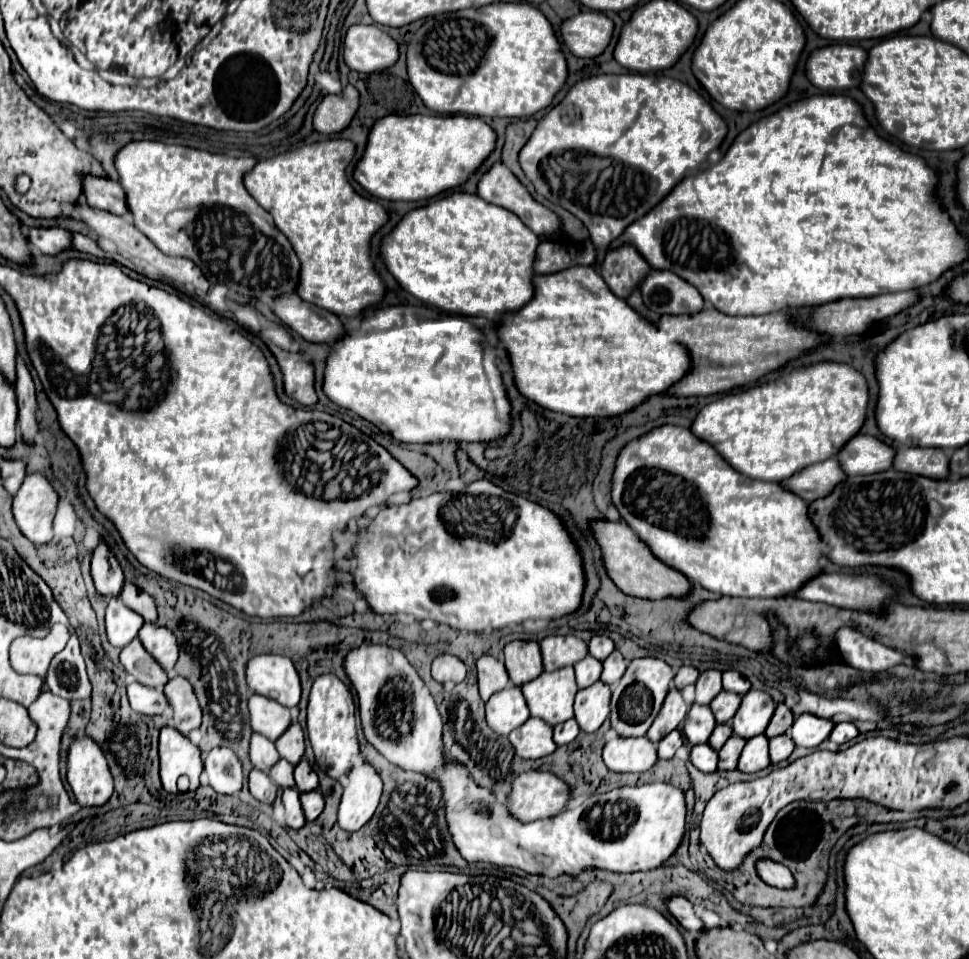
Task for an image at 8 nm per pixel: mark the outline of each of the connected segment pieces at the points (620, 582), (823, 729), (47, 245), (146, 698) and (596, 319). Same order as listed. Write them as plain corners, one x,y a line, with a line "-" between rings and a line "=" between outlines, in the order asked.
596,521
592,523
592,531
602,547
608,575
626,595
654,599
654,601
666,599
666,597
684,599
690,595
692,583
688,581
688,577
670,569
670,565
664,565
664,561
658,561
658,557
650,553
650,547
644,541
640,541
640,537
636,537
636,533
624,521
618,521
618,523
=
800,715
790,733
792,733
792,739
796,745
800,747
818,747
824,739
828,739
828,735
832,733
834,729
834,723
832,721
826,721
826,719
820,719
820,717
814,717
814,715
=
50,227
50,229
30,229
28,233
30,245
44,255
58,255
62,251
72,249
72,233
66,229
=
138,681
128,685
128,699
132,709
142,715
162,715
170,707
162,689
152,689
=
570,267
570,269
564,269
560,273
552,273
552,275
536,275
534,277
534,299
528,305
524,305
520,311
516,311
514,315
504,317
504,321
500,325
500,339
504,341
504,345
510,353
512,367
514,367
514,379
516,379
516,385
518,385
520,393
524,397
528,397
530,401
538,403
544,409
566,413
566,415
572,415
572,417
616,417
616,415
624,415
624,413
636,409
638,405
642,405
648,397
666,393
674,383
678,383
682,377
686,377
686,373
690,373
690,353
686,353
686,347
678,341
670,341
668,337
664,337
658,331
656,323
646,321
624,299
616,297
594,267

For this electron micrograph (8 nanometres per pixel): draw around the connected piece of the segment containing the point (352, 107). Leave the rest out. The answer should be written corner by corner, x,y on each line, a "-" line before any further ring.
348,85
340,95
324,97
314,115
314,129
324,135
340,133
342,129
346,129
346,125
350,125
356,111
358,111
358,89

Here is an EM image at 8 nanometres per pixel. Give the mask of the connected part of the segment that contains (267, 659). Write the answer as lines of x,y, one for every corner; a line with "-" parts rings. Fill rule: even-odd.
258,655
246,669
248,685
262,697
274,699
284,707
296,707
300,701
300,677
288,657

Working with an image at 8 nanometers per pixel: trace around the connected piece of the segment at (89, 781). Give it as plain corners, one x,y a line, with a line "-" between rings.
78,737
70,747
68,783
80,807
100,807
114,793
108,761
90,737

